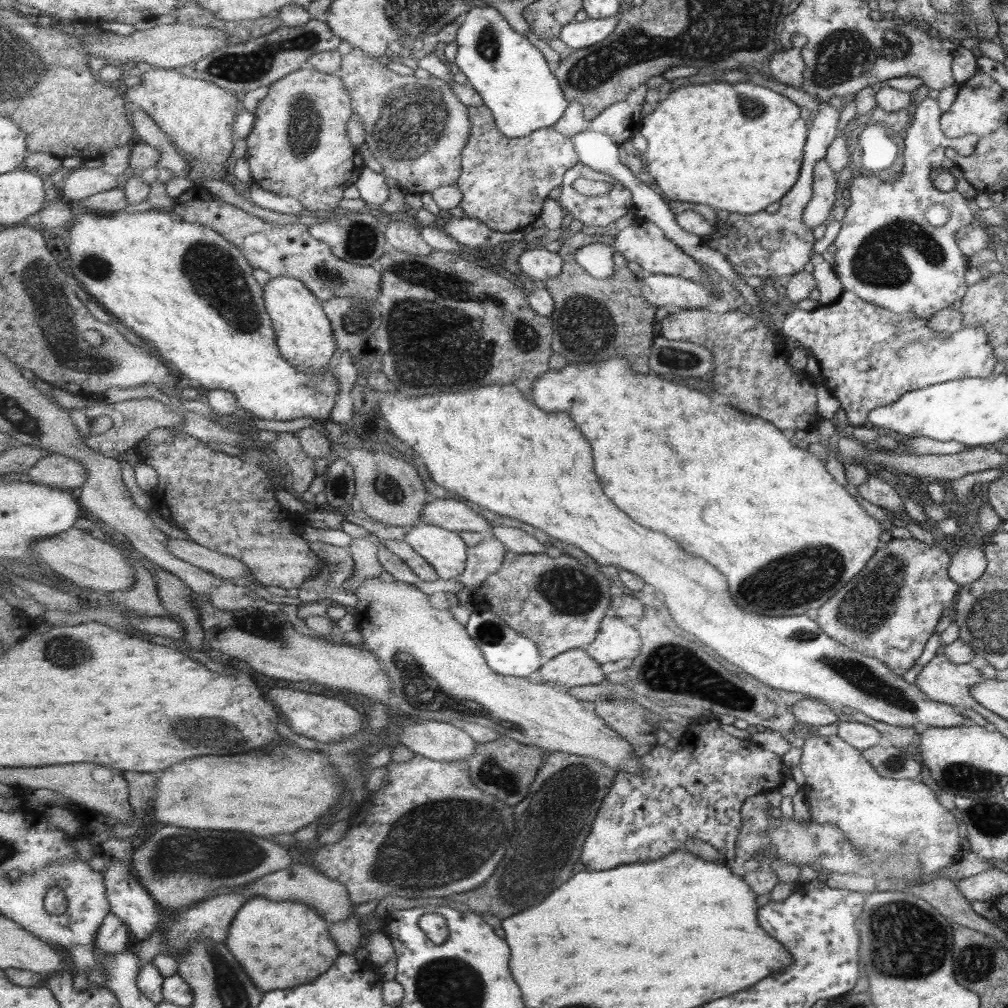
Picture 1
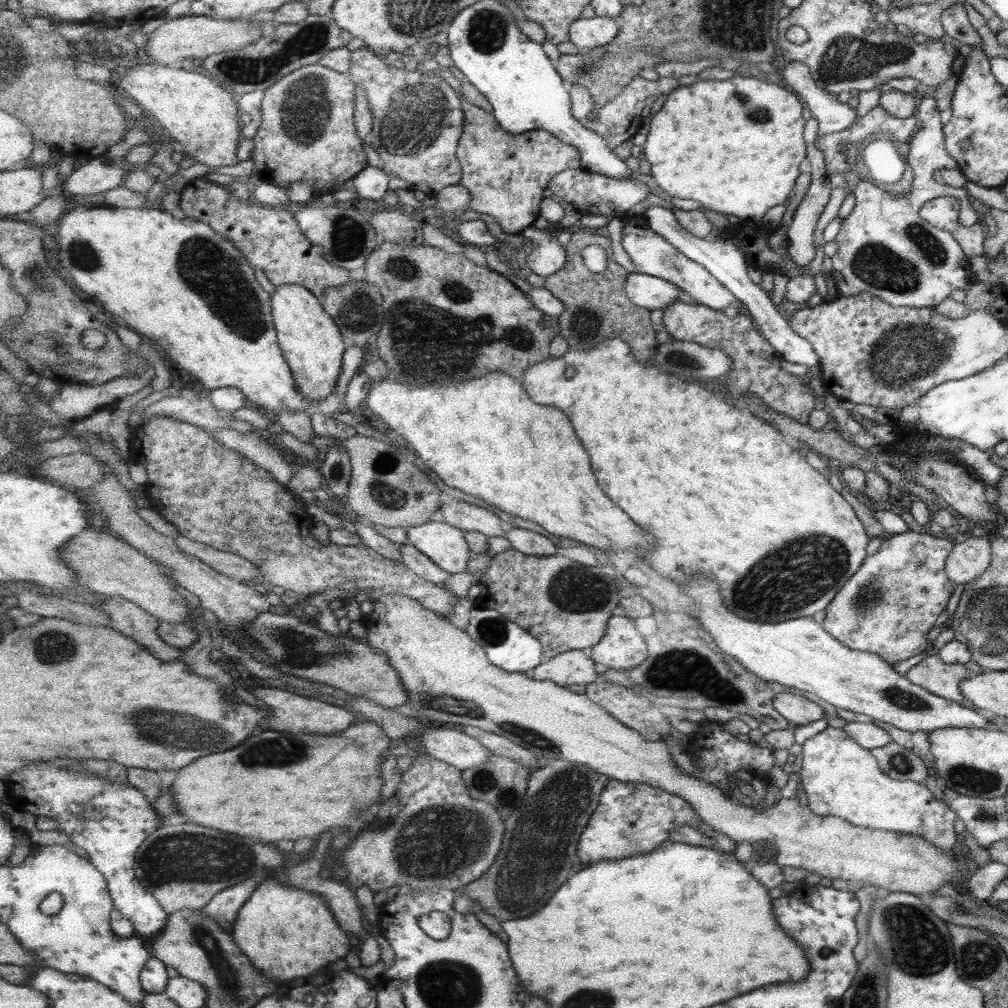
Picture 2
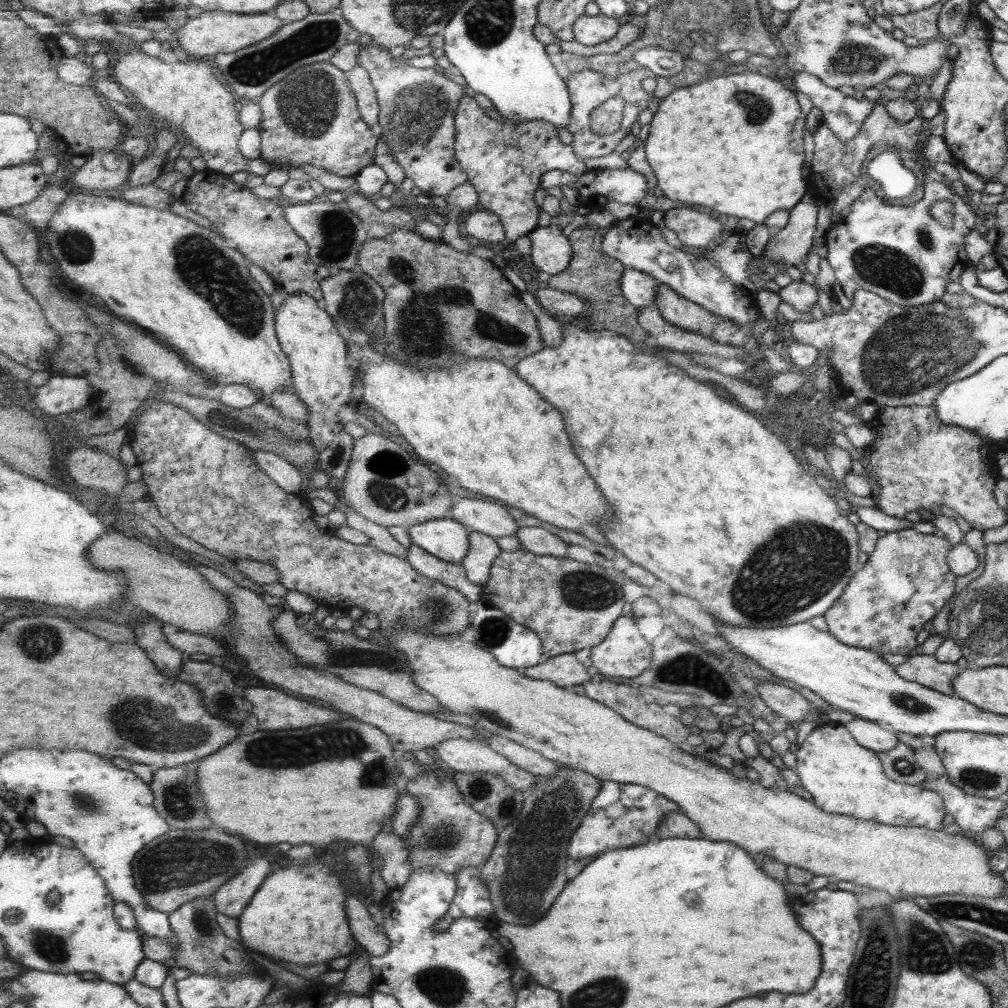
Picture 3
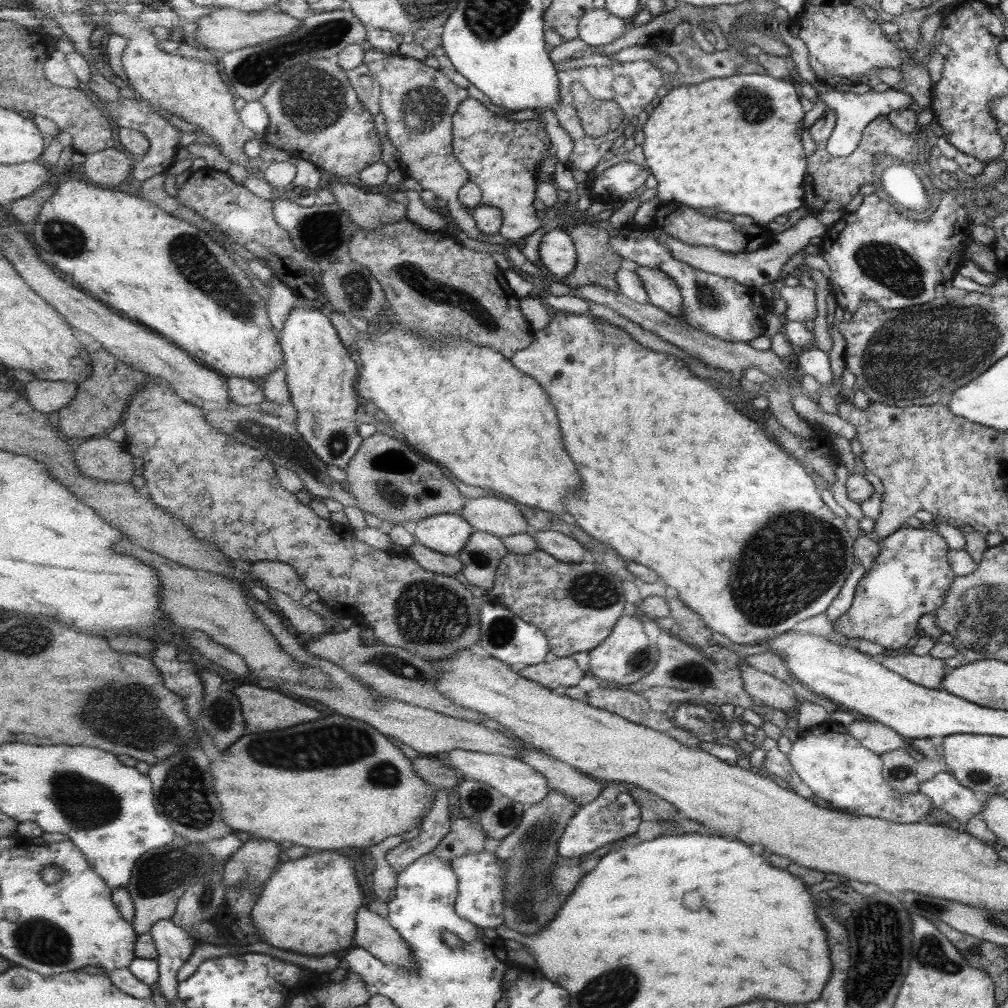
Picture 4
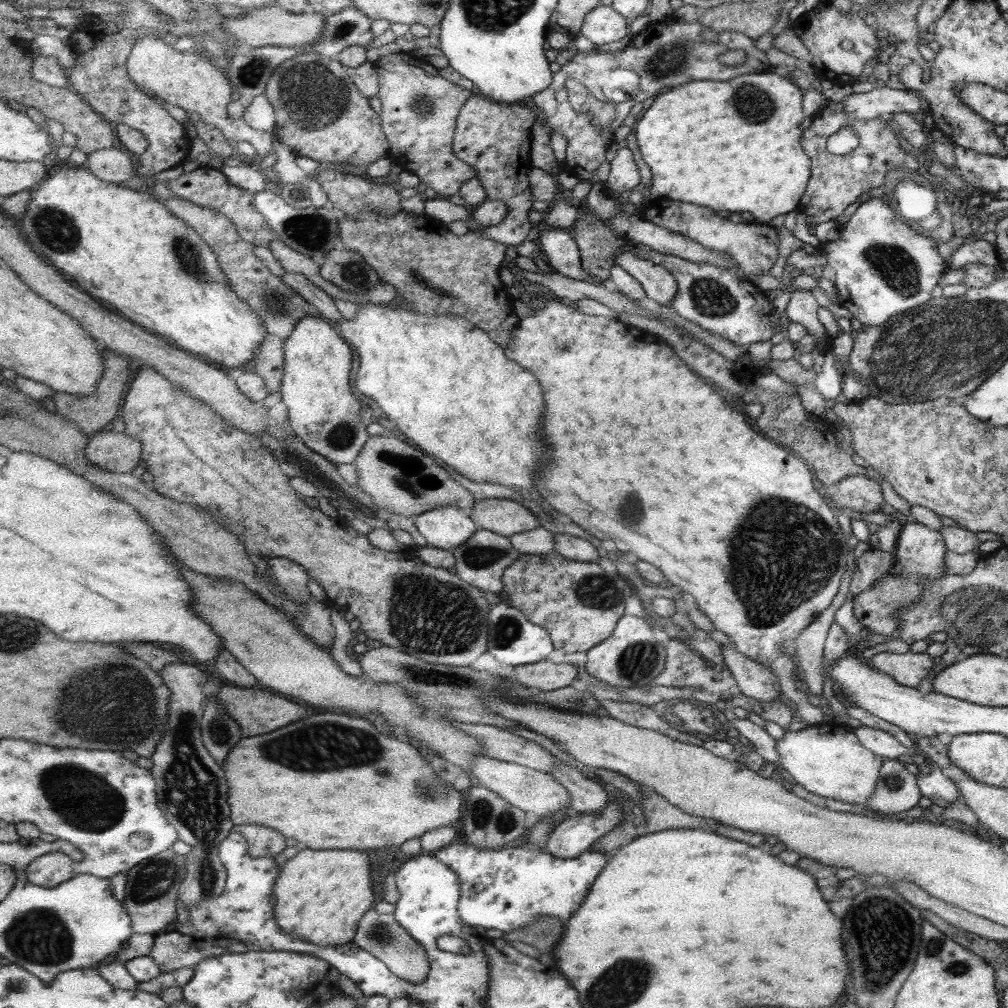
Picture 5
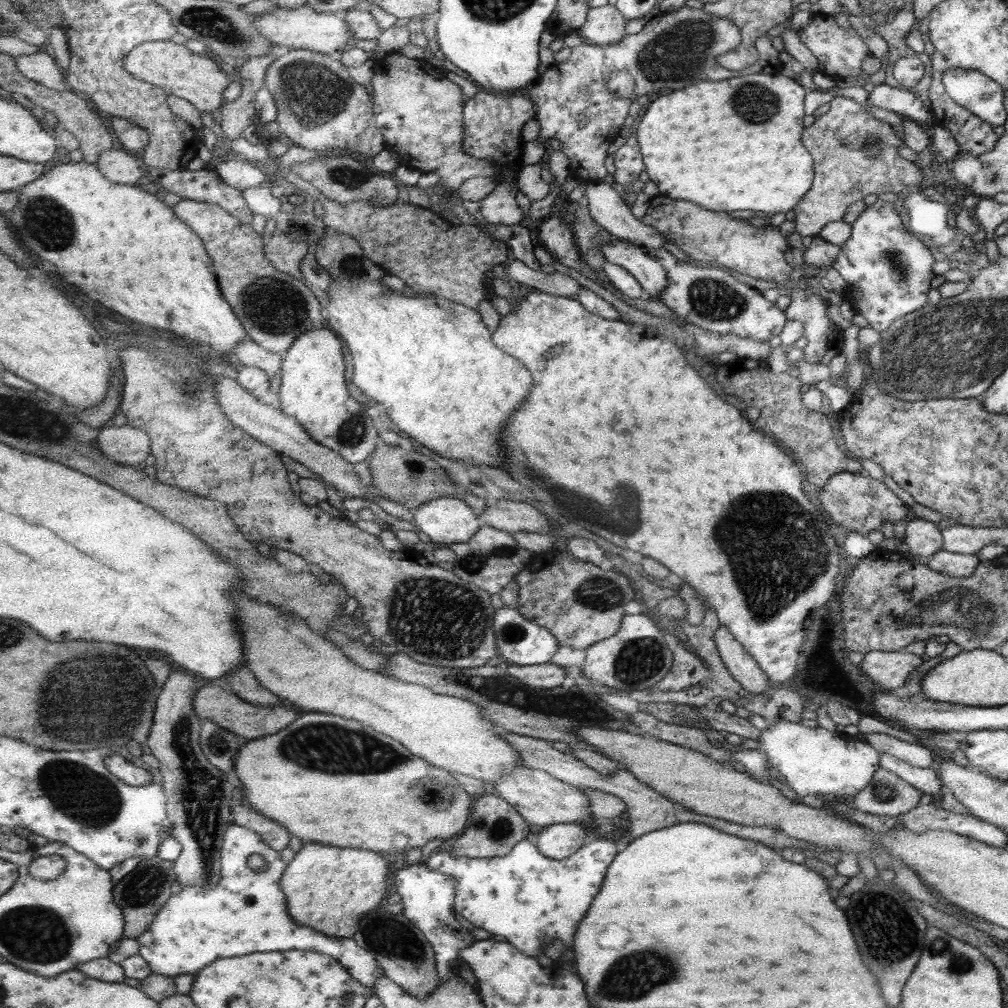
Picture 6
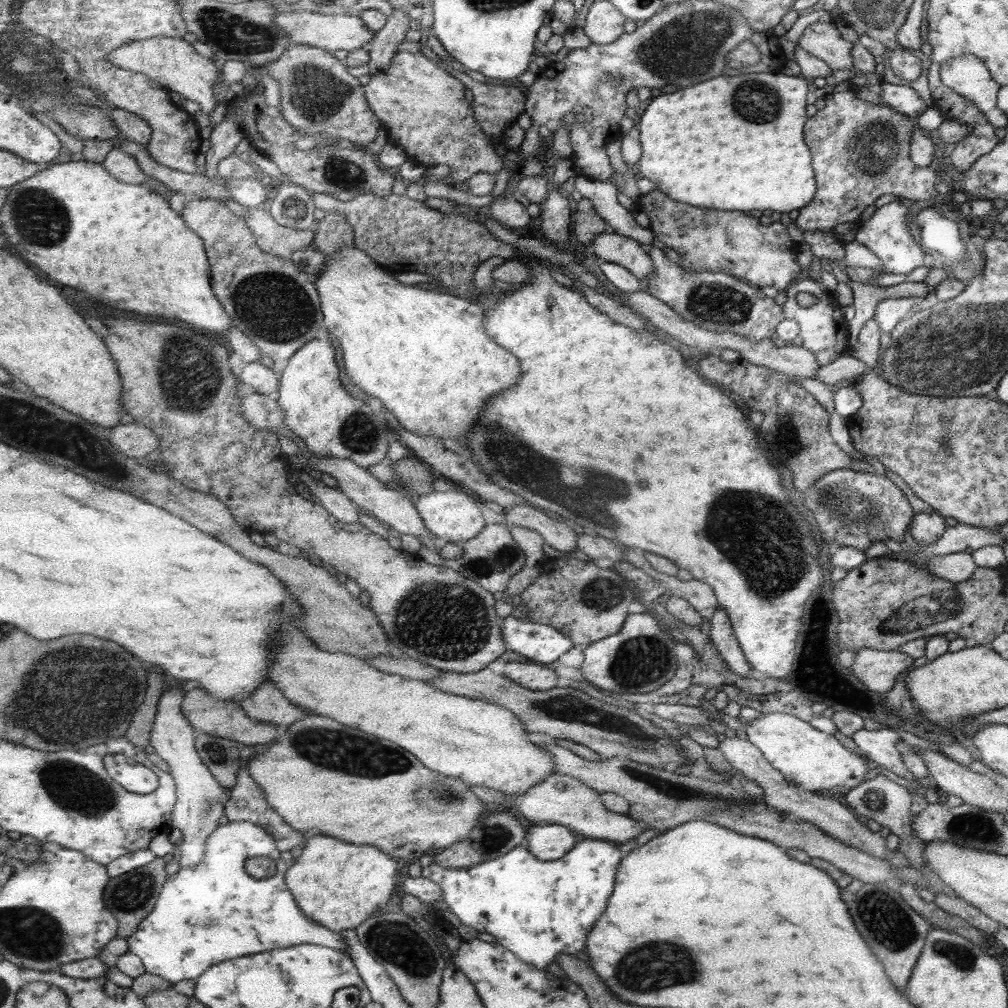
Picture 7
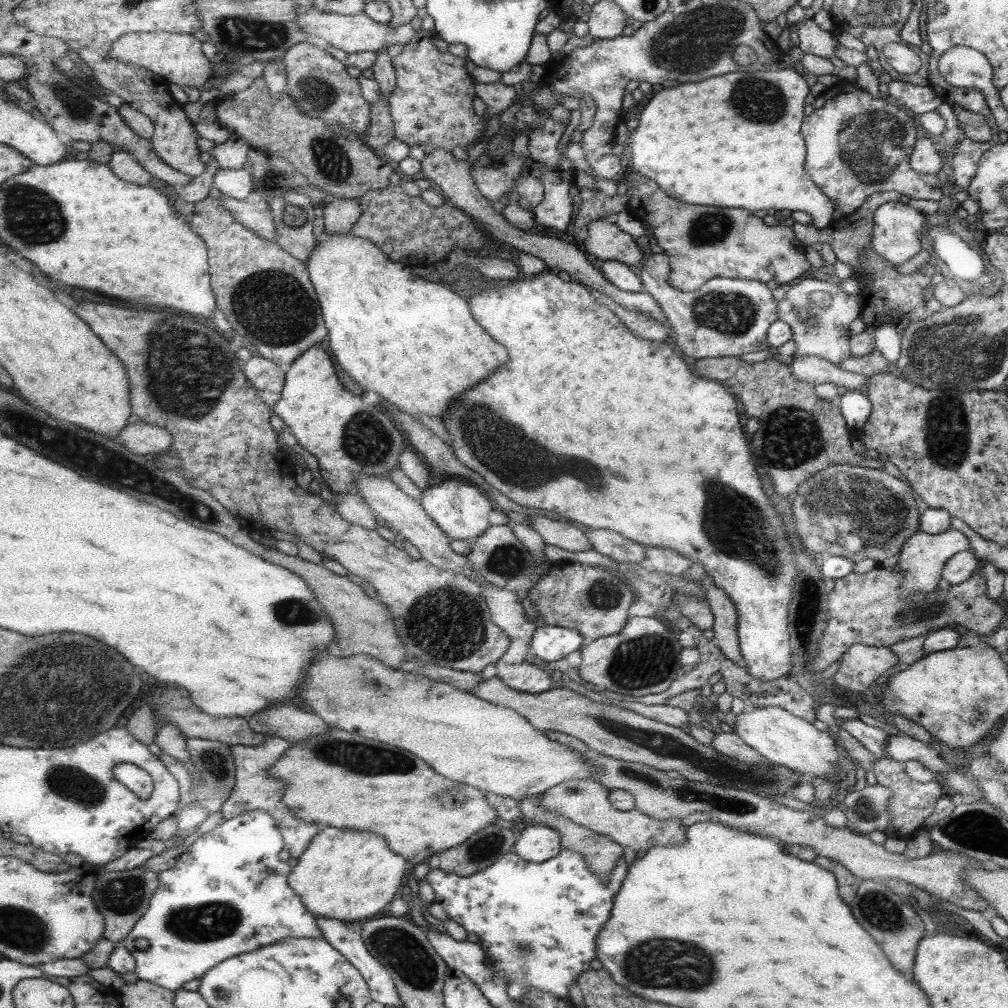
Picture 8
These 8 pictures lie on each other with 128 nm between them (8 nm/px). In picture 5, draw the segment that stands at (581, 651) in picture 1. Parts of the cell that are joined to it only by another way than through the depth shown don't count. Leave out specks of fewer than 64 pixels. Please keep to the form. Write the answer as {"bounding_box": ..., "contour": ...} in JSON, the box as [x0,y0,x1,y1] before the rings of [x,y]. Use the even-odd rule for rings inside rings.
{"bounding_box":[514,658,577,691],"contour":[[[550,658],[535,664],[522,664],[514,668],[514,678],[529,688],[544,691],[571,686],[577,678],[577,667],[569,663],[556,663]]]}

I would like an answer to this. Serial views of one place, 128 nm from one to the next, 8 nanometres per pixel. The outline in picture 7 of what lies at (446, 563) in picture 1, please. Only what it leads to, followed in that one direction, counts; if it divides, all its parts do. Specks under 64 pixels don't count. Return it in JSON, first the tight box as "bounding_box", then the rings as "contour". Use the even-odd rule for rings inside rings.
{"bounding_box":[416,488,486,542],"contour":[[[465,488],[461,491],[433,491],[416,498],[416,507],[424,518],[428,529],[445,542],[468,541],[474,539],[485,527],[486,517],[483,514],[479,498],[468,495]]]}

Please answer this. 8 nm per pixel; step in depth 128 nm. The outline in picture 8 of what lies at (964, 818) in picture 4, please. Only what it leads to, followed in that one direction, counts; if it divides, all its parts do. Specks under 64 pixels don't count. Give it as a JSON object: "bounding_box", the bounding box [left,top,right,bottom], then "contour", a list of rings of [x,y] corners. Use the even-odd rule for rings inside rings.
{"bounding_box":[836,718,888,758],"contour":[[[836,718],[837,724],[841,725],[857,742],[871,752],[875,758],[885,757],[885,745],[888,739],[886,731],[879,727],[871,727],[864,724],[858,718]]]}

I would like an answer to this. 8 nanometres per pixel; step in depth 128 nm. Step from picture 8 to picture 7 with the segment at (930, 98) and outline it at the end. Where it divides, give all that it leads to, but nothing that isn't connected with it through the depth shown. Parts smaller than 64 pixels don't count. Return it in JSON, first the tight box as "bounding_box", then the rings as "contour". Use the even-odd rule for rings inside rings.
{"bounding_box":[880,80,928,120],"contour":[[[882,80],[880,103],[899,114],[911,117],[913,120],[928,108],[921,97],[907,85],[895,85]]]}

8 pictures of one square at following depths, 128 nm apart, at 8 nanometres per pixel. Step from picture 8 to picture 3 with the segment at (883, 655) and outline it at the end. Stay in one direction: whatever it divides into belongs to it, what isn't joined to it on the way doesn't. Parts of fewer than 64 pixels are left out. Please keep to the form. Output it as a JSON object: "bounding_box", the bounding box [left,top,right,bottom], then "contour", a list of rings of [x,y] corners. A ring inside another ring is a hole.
{"bounding_box":[893,654,959,696],"contour":[[[924,654],[907,656],[901,664],[893,666],[893,670],[905,680],[947,696],[954,695],[951,679],[959,672],[955,663],[939,662],[933,655]]]}

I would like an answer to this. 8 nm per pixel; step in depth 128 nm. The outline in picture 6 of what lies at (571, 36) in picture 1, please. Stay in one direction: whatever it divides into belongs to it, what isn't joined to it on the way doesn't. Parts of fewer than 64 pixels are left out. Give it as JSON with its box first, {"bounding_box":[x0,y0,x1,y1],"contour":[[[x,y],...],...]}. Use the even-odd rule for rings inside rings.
{"bounding_box":[579,3,628,45],"contour":[[[607,3],[591,8],[587,22],[579,31],[595,45],[613,45],[626,37],[625,26],[628,20],[616,5]]]}

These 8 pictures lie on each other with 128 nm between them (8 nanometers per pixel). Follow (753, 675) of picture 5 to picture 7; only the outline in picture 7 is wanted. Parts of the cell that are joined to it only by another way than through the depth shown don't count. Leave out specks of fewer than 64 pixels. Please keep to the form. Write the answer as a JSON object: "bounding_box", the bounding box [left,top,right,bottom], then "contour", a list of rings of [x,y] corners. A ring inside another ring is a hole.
{"bounding_box":[709,606,753,678],"contour":[[[717,606],[715,613],[709,619],[709,638],[716,646],[721,660],[726,664],[726,668],[732,673],[738,674],[743,678],[752,676],[753,669],[745,660],[737,639],[732,633],[732,626],[729,622],[727,613]]]}

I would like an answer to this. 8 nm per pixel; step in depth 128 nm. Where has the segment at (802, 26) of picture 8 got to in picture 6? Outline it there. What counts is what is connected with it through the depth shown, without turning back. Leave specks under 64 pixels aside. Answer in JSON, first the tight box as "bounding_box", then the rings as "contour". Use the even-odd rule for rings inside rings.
{"bounding_box":[796,14,869,78],"contour":[[[812,14],[807,26],[796,33],[798,39],[813,53],[817,62],[823,64],[824,74],[851,78],[862,73],[860,62],[869,52],[862,38],[851,27],[839,27],[831,15]]]}

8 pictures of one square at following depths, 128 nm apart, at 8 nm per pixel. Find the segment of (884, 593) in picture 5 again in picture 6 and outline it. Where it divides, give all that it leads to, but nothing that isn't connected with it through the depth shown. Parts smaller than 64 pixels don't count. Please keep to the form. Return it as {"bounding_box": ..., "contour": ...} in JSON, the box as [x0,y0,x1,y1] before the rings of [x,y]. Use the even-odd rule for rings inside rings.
{"bounding_box":[904,516,942,564],"contour":[[[910,516],[905,524],[904,543],[908,548],[908,558],[916,556],[916,561],[923,564],[926,558],[942,548],[942,536],[934,522]]]}

